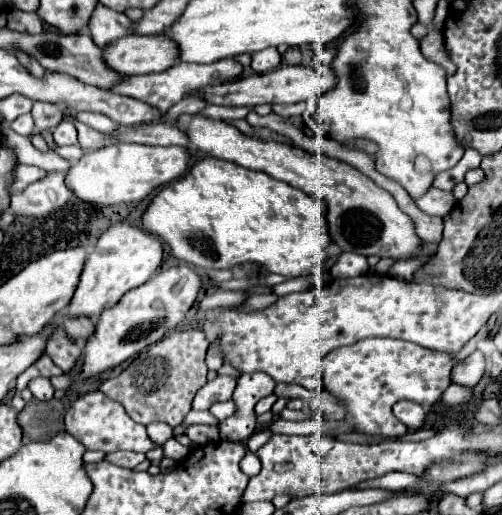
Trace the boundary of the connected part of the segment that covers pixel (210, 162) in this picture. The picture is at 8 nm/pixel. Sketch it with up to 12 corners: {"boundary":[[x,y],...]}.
{"boundary":[[214,156],[140,228],[196,268],[322,274],[324,200]]}

